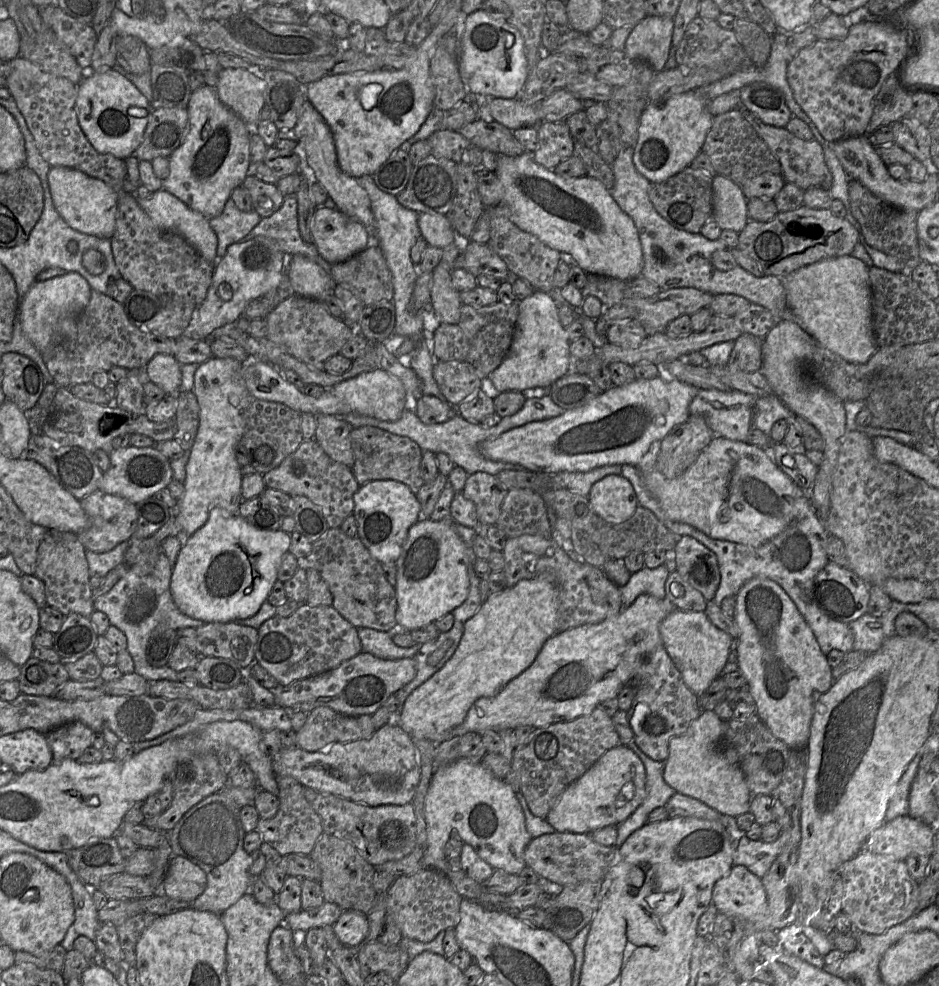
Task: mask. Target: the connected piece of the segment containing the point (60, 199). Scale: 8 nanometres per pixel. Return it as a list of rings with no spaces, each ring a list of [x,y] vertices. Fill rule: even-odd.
[[[51,167],[48,184],[56,211],[74,230],[81,233],[111,239],[118,211],[118,195],[114,189],[84,172],[68,167]]]

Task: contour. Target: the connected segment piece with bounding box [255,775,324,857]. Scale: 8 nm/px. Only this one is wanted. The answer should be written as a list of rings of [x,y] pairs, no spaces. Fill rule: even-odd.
[[[275,776],[278,786],[279,809],[270,819],[260,818],[255,829],[263,842],[271,846],[281,857],[291,854],[308,856],[317,840],[324,833],[320,817],[304,797],[304,786],[289,776]]]

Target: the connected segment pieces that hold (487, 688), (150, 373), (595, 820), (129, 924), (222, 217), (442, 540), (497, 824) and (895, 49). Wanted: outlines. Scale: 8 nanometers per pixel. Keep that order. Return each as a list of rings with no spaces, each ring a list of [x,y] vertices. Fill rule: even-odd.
[[[551,572],[524,579],[486,599],[464,626],[464,633],[453,656],[432,677],[407,697],[398,715],[398,725],[411,738],[440,744],[452,738],[452,730],[465,719],[470,707],[481,697],[494,697],[535,660],[542,646],[557,633],[558,588]]]
[[[156,354],[144,367],[146,380],[159,386],[166,395],[176,395],[181,385],[180,366],[173,355]]]
[[[627,747],[605,752],[581,777],[572,782],[549,811],[546,821],[557,832],[592,833],[625,821],[646,796],[646,773],[642,761]]]
[[[138,914],[130,917],[123,924],[116,926],[119,942],[123,950],[125,965],[135,967],[136,945],[142,933],[148,928],[158,915]]]
[[[229,198],[223,211],[217,217],[209,219],[209,225],[215,232],[217,244],[217,259],[222,259],[227,248],[242,241],[242,239],[261,221],[262,217],[254,210],[243,212]]]
[[[451,519],[418,520],[408,531],[396,560],[397,629],[420,629],[462,605],[469,594],[469,549]]]
[[[463,758],[436,769],[425,796],[424,818],[427,826],[425,869],[441,873],[450,870],[444,854],[449,840],[471,845],[495,870],[519,875],[526,867],[524,851],[532,837],[526,829],[522,807],[512,787],[492,775],[481,762]]]
[[[866,18],[852,25],[842,39],[817,39],[815,43],[802,49],[788,65],[787,81],[794,99],[813,121],[825,141],[834,143],[849,137],[864,136],[873,114],[874,100],[905,51],[906,41],[901,33]]]

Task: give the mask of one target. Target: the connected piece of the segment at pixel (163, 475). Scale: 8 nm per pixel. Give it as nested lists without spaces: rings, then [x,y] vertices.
[[[155,446],[119,448],[109,454],[109,459],[110,466],[103,472],[98,490],[123,497],[135,505],[153,497],[173,480],[170,461]]]

